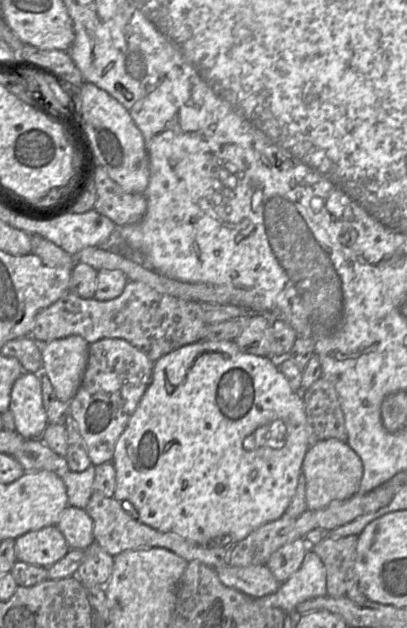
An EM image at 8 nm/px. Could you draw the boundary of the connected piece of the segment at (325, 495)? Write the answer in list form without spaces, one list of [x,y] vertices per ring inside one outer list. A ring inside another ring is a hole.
[[[331,438],[308,448],[302,464],[302,474],[306,483],[307,509],[319,510],[333,501],[345,501],[357,494],[363,476],[363,464],[348,443]]]

